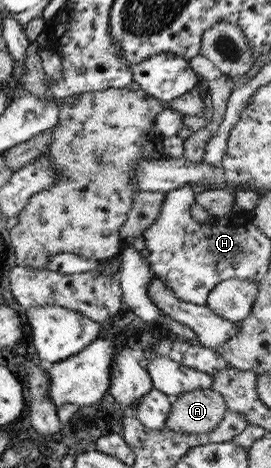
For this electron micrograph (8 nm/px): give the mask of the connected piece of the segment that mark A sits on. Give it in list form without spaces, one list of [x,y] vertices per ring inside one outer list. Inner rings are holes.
[[[194,389],[172,397],[164,427],[178,433],[208,433],[224,415],[222,396],[211,389]]]

